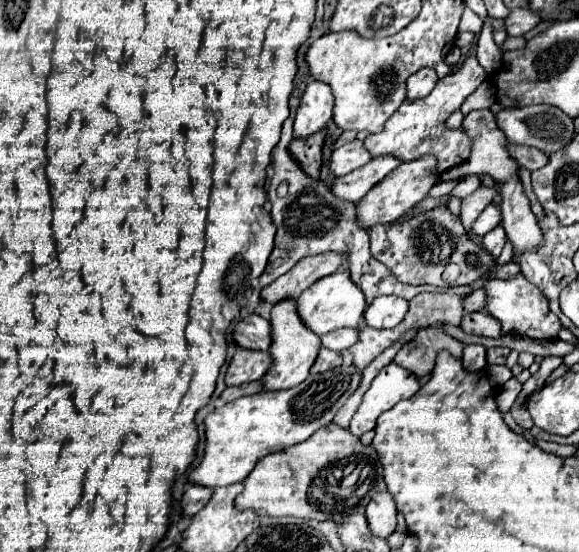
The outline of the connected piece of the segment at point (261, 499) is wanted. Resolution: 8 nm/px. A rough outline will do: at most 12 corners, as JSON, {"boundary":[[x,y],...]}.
{"boundary":[[329,423],[261,459],[239,511],[343,521],[373,447]]}

